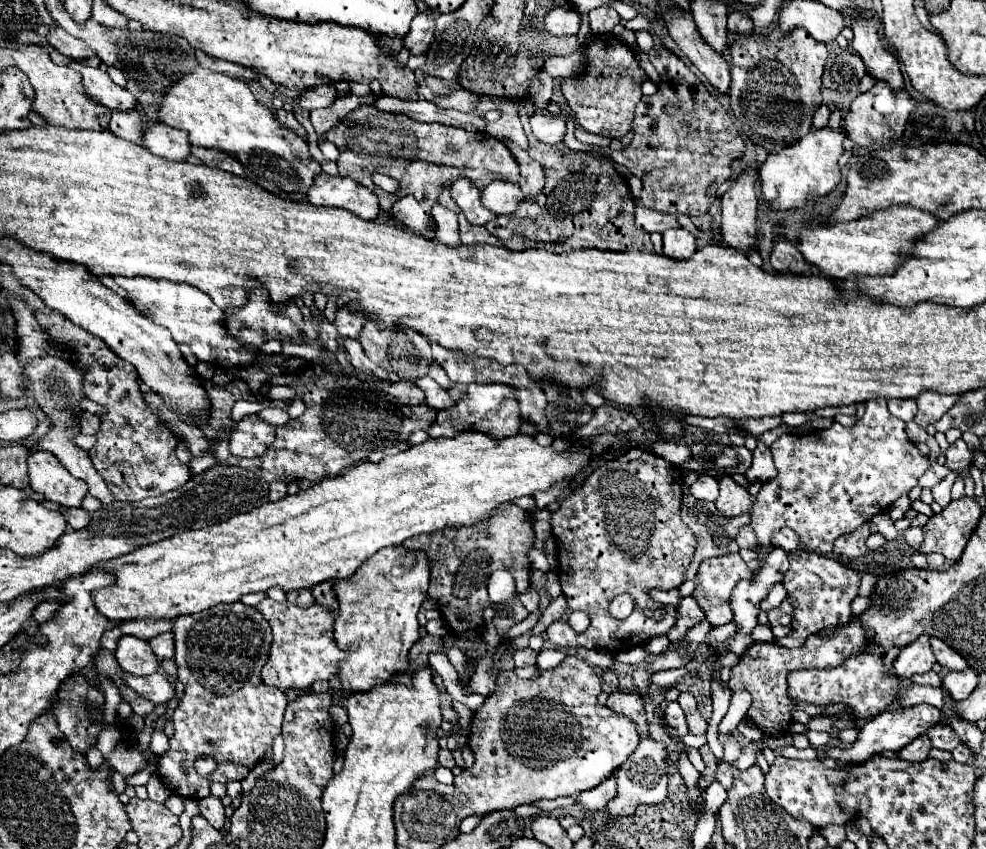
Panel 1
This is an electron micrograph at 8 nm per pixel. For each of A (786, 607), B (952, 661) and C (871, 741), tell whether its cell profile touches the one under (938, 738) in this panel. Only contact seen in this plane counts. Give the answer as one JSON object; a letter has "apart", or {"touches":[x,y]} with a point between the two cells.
{"A":"apart","B":"apart","C":{"touches":[931,726]}}

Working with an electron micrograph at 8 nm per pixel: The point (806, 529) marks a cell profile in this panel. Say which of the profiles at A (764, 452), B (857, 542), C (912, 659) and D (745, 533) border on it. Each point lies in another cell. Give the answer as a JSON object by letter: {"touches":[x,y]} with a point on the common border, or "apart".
{"A":{"touches":[773,464]},"B":{"touches":[845,533]},"C":"apart","D":{"touches":[755,533]}}

